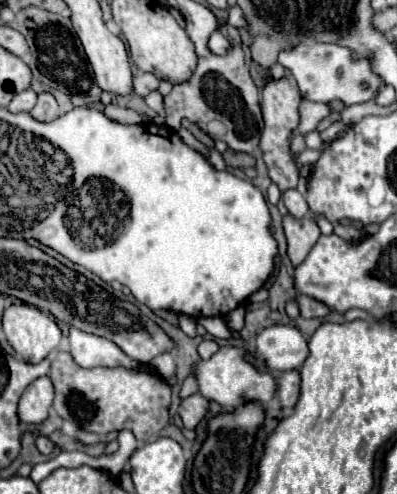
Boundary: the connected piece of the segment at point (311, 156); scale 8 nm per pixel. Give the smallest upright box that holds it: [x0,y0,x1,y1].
[295,150,321,170]

